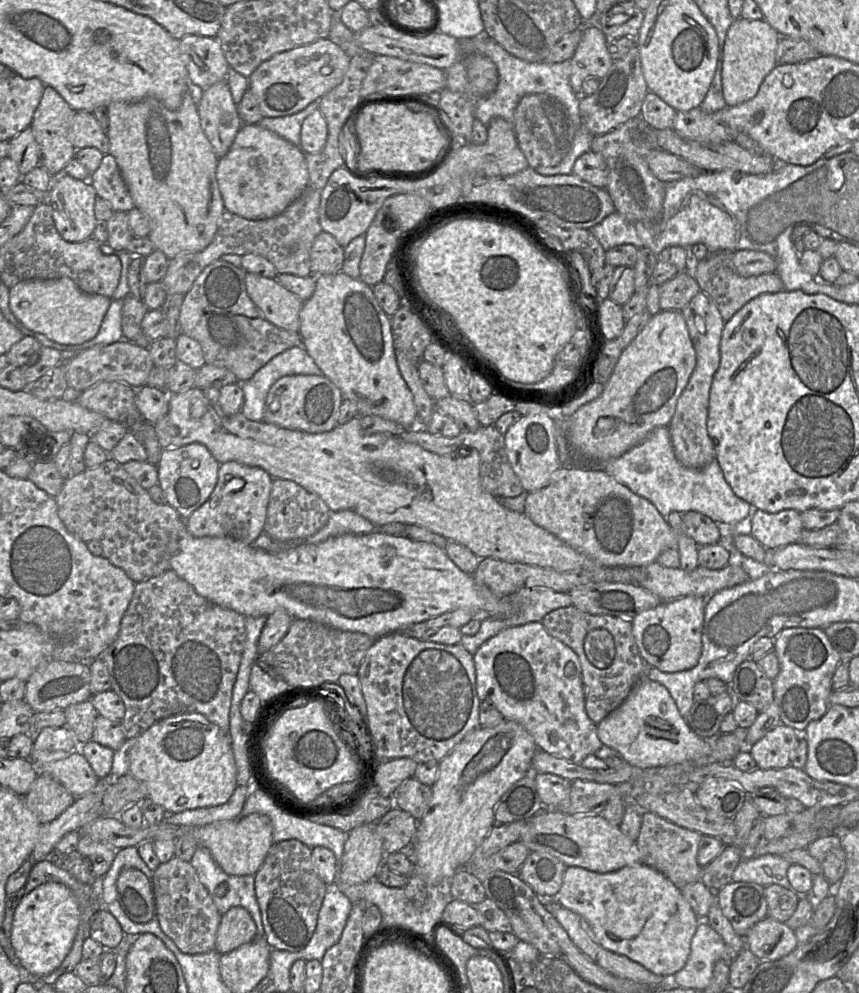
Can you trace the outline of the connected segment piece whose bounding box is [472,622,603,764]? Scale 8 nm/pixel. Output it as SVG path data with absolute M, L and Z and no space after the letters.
M531 622L502 630L484 642L473 656L477 694L481 701L493 704L504 719L521 724L533 737L538 750L576 764L603 746L597 725L585 710L582 669L578 656L567 645L552 637L540 622Z

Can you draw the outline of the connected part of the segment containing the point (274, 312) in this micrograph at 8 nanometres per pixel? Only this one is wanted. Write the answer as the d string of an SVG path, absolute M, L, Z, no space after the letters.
M247 272L245 284L247 294L268 322L288 332L299 333L302 300L274 278Z

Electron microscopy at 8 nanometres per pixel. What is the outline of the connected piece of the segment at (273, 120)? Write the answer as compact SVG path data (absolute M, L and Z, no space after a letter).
M317 99L296 114L282 117L263 117L258 124L263 128L273 131L295 146L300 147L303 121L307 116L317 110L319 106L320 99Z

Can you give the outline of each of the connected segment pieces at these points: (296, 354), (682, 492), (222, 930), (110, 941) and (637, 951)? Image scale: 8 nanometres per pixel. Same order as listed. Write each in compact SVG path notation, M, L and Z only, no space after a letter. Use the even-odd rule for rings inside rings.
M302 346L292 347L276 355L250 379L241 382L243 415L252 421L264 420L264 406L270 387L281 377L291 375L323 375Z
M668 426L658 427L658 428L654 429L640 444L632 447L630 450L625 452L620 457L608 460L606 463L603 463L603 465L569 465L569 466L578 466L578 467L591 468L594 470L605 471L608 475L612 476L620 484L626 486L633 493L650 501L656 507L656 509L659 511L659 513L666 518L671 512L685 513L688 511L696 511L696 512L699 512L701 514L708 516L716 523L724 522L724 523L728 523L730 525L734 525L734 524L738 523L739 521L743 520L749 513L750 504L748 502L744 501L743 499L739 498L733 492L732 488L725 480L722 469L716 459L714 459L708 466L706 466L703 469L691 469L691 468L684 467L682 464L679 463L679 461L675 457L674 449L673 449L671 439L670 439L670 433L669 433ZM638 464L648 464L648 470L644 473L637 471Z
M241 906L232 907L221 917L215 950L221 955L229 953L256 936L257 927L250 913Z
M101 908L92 919L90 937L106 950L115 951L124 941L124 932L117 919L105 908Z
M642 862L609 873L568 866L561 889L553 898L586 920L588 934L597 944L628 957L661 977L672 976L684 967L690 954L692 938L702 921L672 881Z

